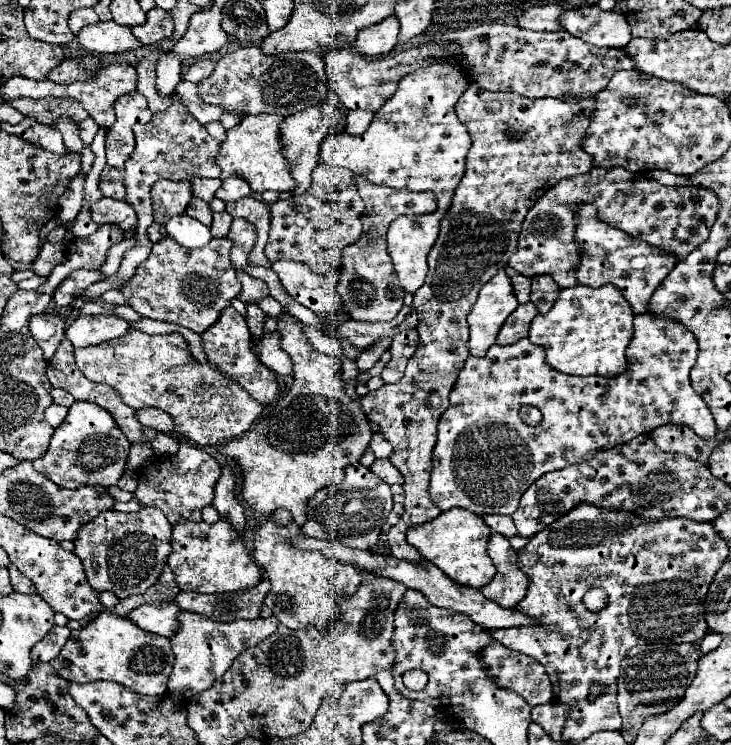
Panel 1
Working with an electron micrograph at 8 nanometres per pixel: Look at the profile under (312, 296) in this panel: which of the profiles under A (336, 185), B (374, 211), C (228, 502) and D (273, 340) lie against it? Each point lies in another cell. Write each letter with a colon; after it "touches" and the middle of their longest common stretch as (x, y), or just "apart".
A: touches (307, 266)
B: touches (337, 290)
C: apart
D: apart

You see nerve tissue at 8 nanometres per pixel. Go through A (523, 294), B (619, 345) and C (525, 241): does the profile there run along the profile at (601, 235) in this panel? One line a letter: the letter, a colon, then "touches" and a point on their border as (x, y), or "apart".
A: apart
B: touches (615, 287)
C: touches (611, 227)

